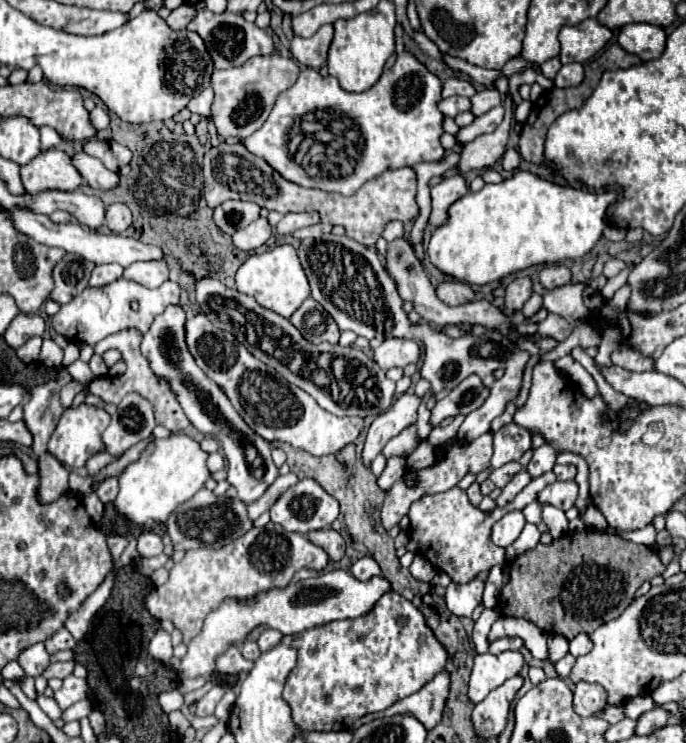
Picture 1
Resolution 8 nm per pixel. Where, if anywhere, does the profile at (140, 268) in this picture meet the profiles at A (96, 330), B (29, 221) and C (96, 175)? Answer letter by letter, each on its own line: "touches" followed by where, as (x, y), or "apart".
A: touches (143, 284)
B: touches (145, 260)
C: apart

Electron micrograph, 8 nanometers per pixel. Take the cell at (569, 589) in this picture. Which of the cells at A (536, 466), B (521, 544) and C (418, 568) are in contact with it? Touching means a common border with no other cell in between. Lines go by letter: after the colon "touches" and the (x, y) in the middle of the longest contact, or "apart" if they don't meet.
A: apart
B: touches (524, 552)
C: apart

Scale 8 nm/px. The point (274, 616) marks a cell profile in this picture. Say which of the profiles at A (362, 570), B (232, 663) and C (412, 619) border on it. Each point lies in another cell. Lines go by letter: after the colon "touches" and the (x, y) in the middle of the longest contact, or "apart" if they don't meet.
A: touches (363, 580)
B: touches (223, 653)
C: touches (345, 618)

